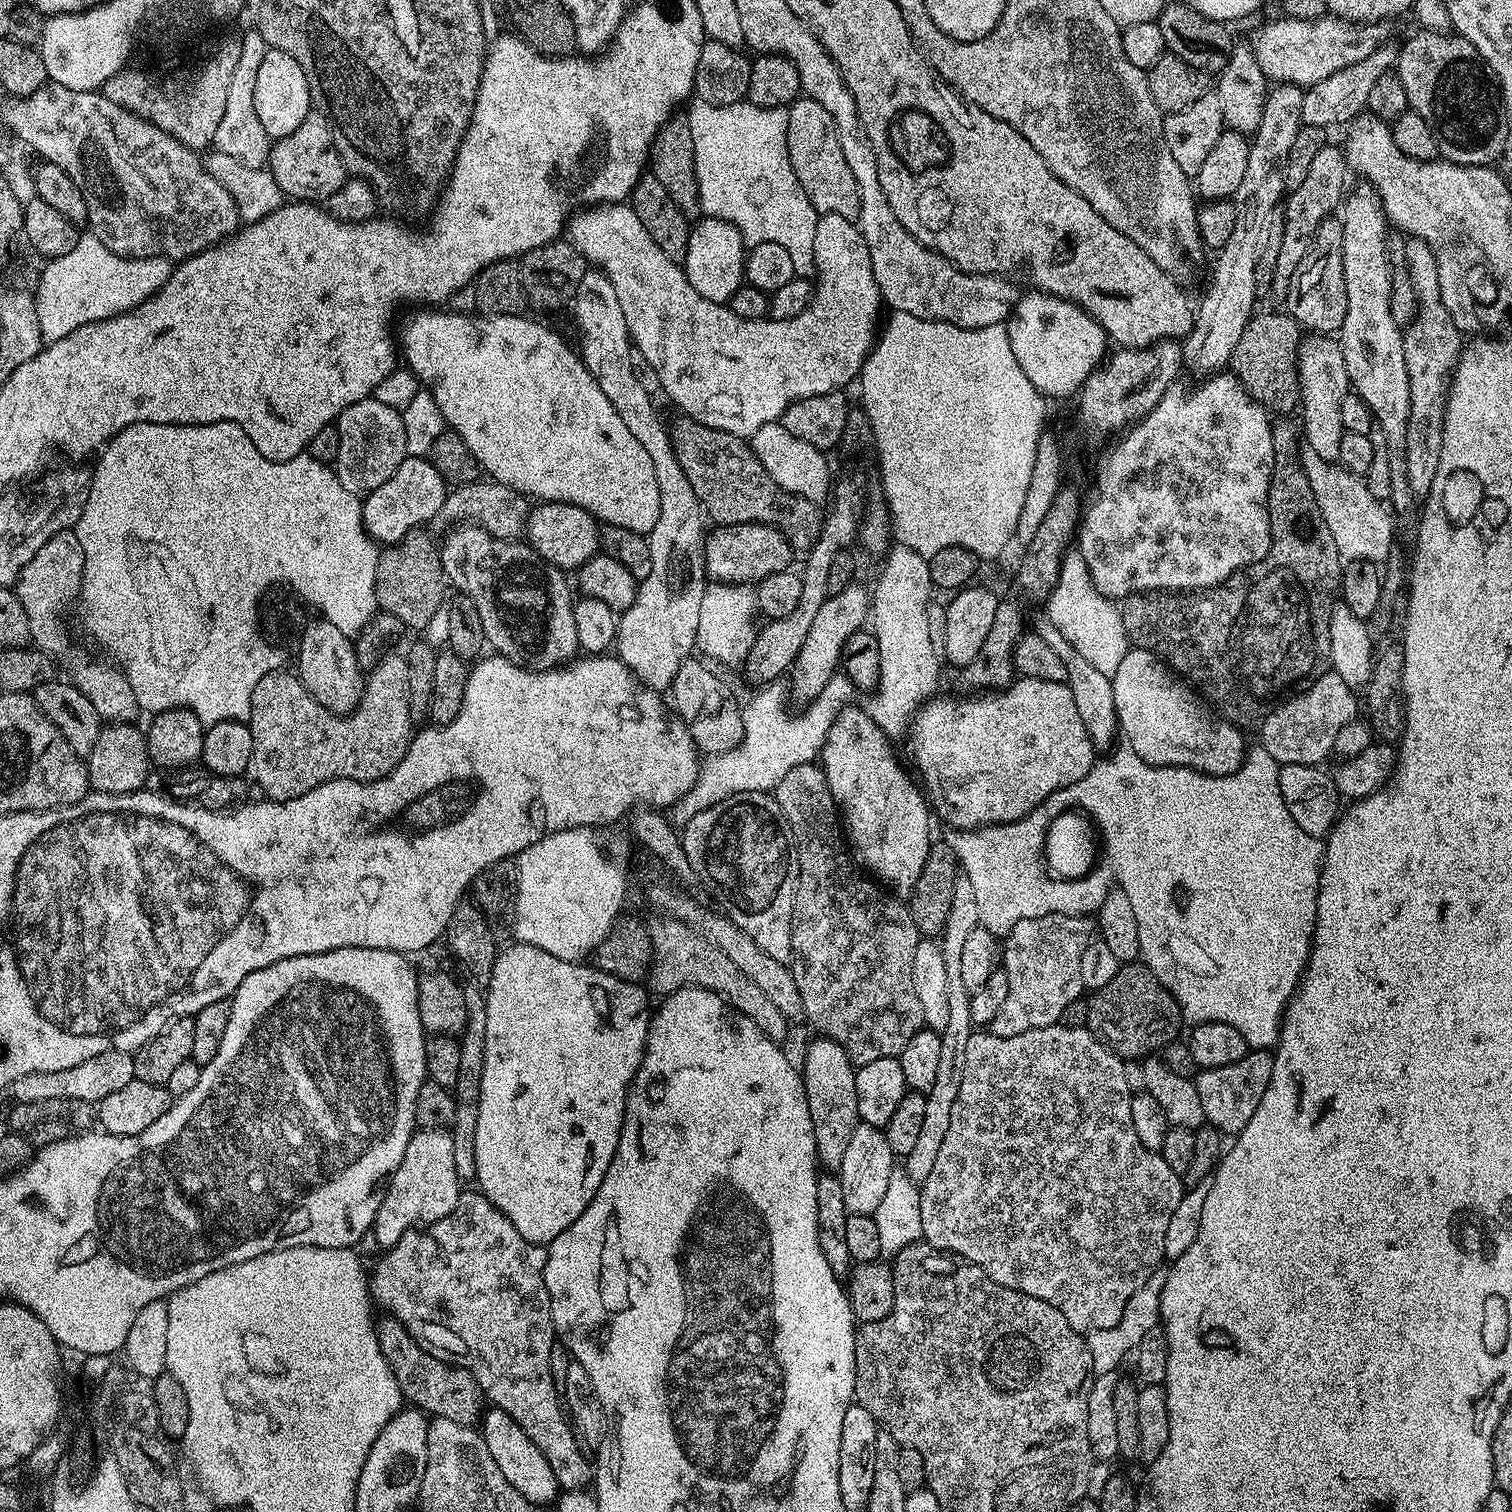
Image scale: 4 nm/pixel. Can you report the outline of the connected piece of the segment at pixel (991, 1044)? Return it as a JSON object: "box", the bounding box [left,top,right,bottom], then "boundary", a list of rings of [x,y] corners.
{"box":[919,1022,1186,1334],"boundary":[[[1057,1022],[1042,1029],[1026,1030],[1026,1034],[1017,1036],[995,1036],[990,1030],[973,1031],[970,1042],[966,1042],[966,1070],[962,1070],[962,1086],[958,1086],[958,1102],[954,1102],[954,1114],[950,1114],[950,1130],[946,1130],[946,1138],[942,1141],[942,1150],[938,1150],[938,1158],[934,1161],[934,1170],[930,1170],[928,1177],[919,1185],[921,1198],[921,1218],[923,1239],[931,1244],[933,1249],[944,1254],[951,1254],[961,1261],[976,1264],[994,1282],[1006,1286],[1010,1290],[1018,1290],[1022,1294],[1030,1294],[1034,1298],[1042,1298],[1042,1302],[1050,1302],[1058,1310],[1062,1310],[1066,1322],[1074,1326],[1074,1330],[1085,1334],[1091,1334],[1098,1330],[1106,1330],[1118,1326],[1122,1314],[1133,1300],[1141,1295],[1142,1289],[1151,1281],[1153,1274],[1165,1263],[1164,1247],[1166,1246],[1166,1226],[1170,1226],[1170,1218],[1174,1215],[1174,1209],[1186,1191],[1186,1185],[1181,1173],[1170,1170],[1166,1162],[1161,1158],[1159,1152],[1151,1152],[1142,1142],[1138,1142],[1138,1133],[1134,1130],[1134,1118],[1130,1118],[1130,1106],[1134,1095],[1134,1088],[1128,1085],[1128,1072],[1125,1061],[1115,1056],[1107,1046],[1087,1027],[1071,1028],[1065,1027],[1063,1023]]]}

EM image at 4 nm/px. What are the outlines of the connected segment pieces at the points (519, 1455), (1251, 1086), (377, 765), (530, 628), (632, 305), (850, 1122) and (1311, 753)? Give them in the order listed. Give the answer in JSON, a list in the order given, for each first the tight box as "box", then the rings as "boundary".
[{"box":[478,1407,561,1506],"boundary":[[[489,1407],[478,1425],[478,1431],[486,1442],[486,1450],[490,1450],[490,1458],[494,1458],[506,1482],[510,1482],[510,1486],[514,1486],[522,1498],[526,1498],[533,1506],[551,1505],[557,1499],[561,1487],[554,1478],[554,1470],[550,1470],[546,1458],[542,1458],[542,1450],[538,1450],[538,1446],[526,1438],[526,1430],[522,1430],[522,1426],[518,1426],[518,1422],[514,1422],[506,1410]]]},{"box":[1194,1050,1274,1138],"boundary":[[[1250,1050],[1238,1062],[1230,1062],[1230,1066],[1202,1068],[1194,1079],[1198,1090],[1198,1099],[1202,1102],[1204,1119],[1211,1127],[1216,1128],[1225,1137],[1234,1138],[1244,1129],[1246,1122],[1254,1118],[1254,1110],[1258,1110],[1258,1102],[1262,1102],[1262,1094],[1266,1094],[1266,1086],[1270,1086],[1270,1074],[1274,1074],[1273,1053],[1268,1050]]]},{"box":[246,650,414,800],"boundary":[[[393,650],[382,657],[375,670],[367,673],[364,692],[358,706],[347,716],[335,716],[326,710],[300,685],[291,671],[267,672],[254,686],[250,698],[250,718],[246,722],[254,738],[254,754],[250,776],[256,779],[263,795],[269,800],[293,800],[314,786],[331,780],[359,780],[367,782],[388,776],[402,762],[408,743],[414,735],[410,718],[410,698],[406,686],[406,662],[399,651]]]},{"box":[439,522,580,672],"boundary":[[[470,522],[453,527],[439,545],[440,561],[449,585],[456,587],[461,596],[468,596],[474,606],[478,606],[478,618],[482,618],[482,630],[487,647],[497,656],[505,656],[519,668],[529,668],[532,672],[545,672],[551,668],[567,665],[577,659],[580,652],[578,630],[574,630],[573,589],[563,571],[546,562],[532,549],[531,544],[519,539],[499,540],[485,528]]]},{"box":[566,202,882,438],"boundary":[[[621,202],[607,206],[592,206],[587,210],[577,211],[569,219],[566,232],[572,243],[578,246],[578,250],[584,255],[589,265],[595,266],[610,278],[610,282],[614,286],[614,295],[617,296],[618,303],[622,306],[622,314],[626,314],[628,334],[632,338],[633,345],[642,350],[647,361],[650,362],[650,366],[660,375],[663,395],[668,395],[680,407],[679,411],[683,415],[691,416],[699,424],[705,424],[718,430],[726,430],[735,436],[751,438],[762,426],[777,423],[783,417],[784,411],[794,402],[805,400],[811,396],[827,396],[837,390],[844,390],[840,388],[846,387],[851,380],[853,383],[859,377],[862,366],[866,362],[866,358],[872,353],[872,346],[878,339],[878,325],[882,320],[882,312],[880,316],[882,297],[878,282],[874,278],[874,270],[870,266],[870,250],[862,238],[859,227],[853,221],[842,218],[838,214],[826,212],[817,219],[816,229],[814,230],[816,275],[812,300],[806,306],[806,310],[802,310],[802,314],[798,314],[798,318],[790,318],[789,320],[738,318],[732,313],[731,307],[710,302],[710,298],[702,298],[702,294],[698,294],[698,290],[694,290],[694,286],[690,286],[683,267],[677,261],[666,258],[666,254],[662,254],[658,242],[654,242],[654,238],[650,238],[646,226],[642,226],[638,214],[634,214],[631,203]]]},{"box":[802,1038,860,1169],"boundary":[[[827,1038],[816,1041],[804,1052],[802,1067],[806,1106],[810,1110],[810,1126],[814,1134],[816,1158],[825,1169],[839,1169],[842,1158],[854,1135],[856,1125],[860,1123],[858,1114],[858,1094],[856,1093],[856,1068],[851,1058],[838,1042]]]},{"box":[1258,671,1357,765],"boundary":[[[1334,671],[1322,673],[1317,680],[1311,681],[1303,690],[1289,695],[1258,726],[1259,747],[1270,754],[1280,765],[1315,764],[1323,765],[1327,756],[1333,755],[1334,738],[1338,730],[1349,724],[1357,715],[1357,693]]]}]

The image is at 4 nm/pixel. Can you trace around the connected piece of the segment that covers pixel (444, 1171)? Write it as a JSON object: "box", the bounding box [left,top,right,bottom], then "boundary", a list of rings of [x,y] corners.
{"box":[374,1128,462,1250],"boundary":[[[420,1128],[413,1132],[406,1146],[406,1154],[402,1154],[402,1162],[388,1177],[384,1195],[380,1198],[374,1225],[377,1245],[384,1250],[393,1248],[402,1238],[402,1234],[413,1231],[417,1226],[427,1226],[446,1218],[446,1214],[454,1210],[461,1191],[462,1181],[458,1178],[458,1170],[454,1170],[454,1142],[451,1131],[443,1128]]]}

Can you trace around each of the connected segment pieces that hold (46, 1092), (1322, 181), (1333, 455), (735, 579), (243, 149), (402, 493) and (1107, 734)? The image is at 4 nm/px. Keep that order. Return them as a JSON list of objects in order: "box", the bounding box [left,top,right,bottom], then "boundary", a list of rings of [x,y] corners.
[{"box":[10,1051,135,1104],"boundary":[[[110,1051],[98,1054],[94,1058],[86,1058],[86,1062],[70,1066],[70,1070],[24,1074],[11,1084],[10,1093],[12,1092],[12,1100],[17,1104],[43,1102],[46,1099],[84,1099],[99,1102],[109,1094],[122,1090],[122,1086],[135,1079],[133,1053]]]},{"box":[1272,142,1349,298],"boundary":[[[1325,142],[1322,150],[1318,150],[1318,155],[1314,157],[1302,186],[1298,186],[1298,190],[1287,193],[1286,203],[1282,208],[1284,214],[1282,247],[1278,250],[1278,266],[1274,266],[1274,282],[1272,283],[1272,292],[1280,295],[1280,298],[1287,297],[1292,276],[1302,262],[1302,258],[1306,258],[1318,234],[1318,226],[1322,226],[1322,222],[1335,213],[1332,212],[1335,208],[1337,211],[1341,207],[1346,196],[1344,175],[1349,175],[1349,172],[1343,147],[1336,145],[1335,148],[1332,142]]]},{"box":[1296,334,1350,461],"boundary":[[[1312,334],[1303,339],[1300,350],[1296,354],[1296,369],[1300,375],[1302,413],[1304,412],[1303,439],[1306,441],[1307,447],[1319,452],[1325,460],[1339,461],[1339,443],[1342,442],[1342,434],[1345,431],[1342,426],[1342,401],[1346,399],[1346,394],[1350,390],[1346,374],[1346,358],[1342,358],[1342,346],[1339,339],[1328,334]]]},{"box":[704,524,793,586],"boundary":[[[768,524],[716,526],[704,537],[704,570],[718,584],[756,586],[768,575],[789,571],[793,567],[792,555],[792,543]]]},{"box":[215,30,273,167],"boundary":[[[248,30],[245,36],[239,37],[240,53],[234,66],[234,74],[230,77],[230,86],[226,93],[226,111],[222,114],[222,122],[218,122],[215,151],[230,154],[230,158],[238,158],[238,162],[246,162],[246,166],[265,167],[268,163],[268,151],[273,141],[262,130],[262,122],[258,122],[258,113],[254,110],[254,85],[258,79],[262,58],[266,58],[269,46],[255,30]]]},{"box":[362,456,450,545],"boundary":[[[405,456],[403,462],[378,486],[378,490],[369,492],[362,500],[362,518],[368,535],[377,545],[396,544],[407,532],[427,525],[427,520],[436,520],[440,515],[444,499],[450,491],[442,474],[432,465],[431,459],[423,456]]]},{"box":[1034,618,1119,752],"boundary":[[[1046,618],[1034,628],[1035,633],[1045,639],[1047,643],[1058,653],[1058,658],[1066,663],[1067,678],[1066,683],[1074,698],[1075,709],[1079,712],[1079,717],[1087,726],[1088,737],[1092,740],[1093,748],[1098,752],[1109,751],[1115,745],[1115,738],[1118,738],[1119,723],[1117,720],[1117,710],[1114,702],[1114,692],[1111,677],[1102,674],[1078,650],[1067,642],[1066,638],[1059,633],[1058,628]]]}]

